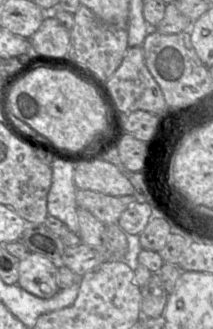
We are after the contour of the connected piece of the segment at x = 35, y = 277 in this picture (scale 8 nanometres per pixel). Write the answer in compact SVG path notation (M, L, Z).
M30 254L20 260L17 285L25 291L41 298L51 298L58 293L58 267L48 258Z

